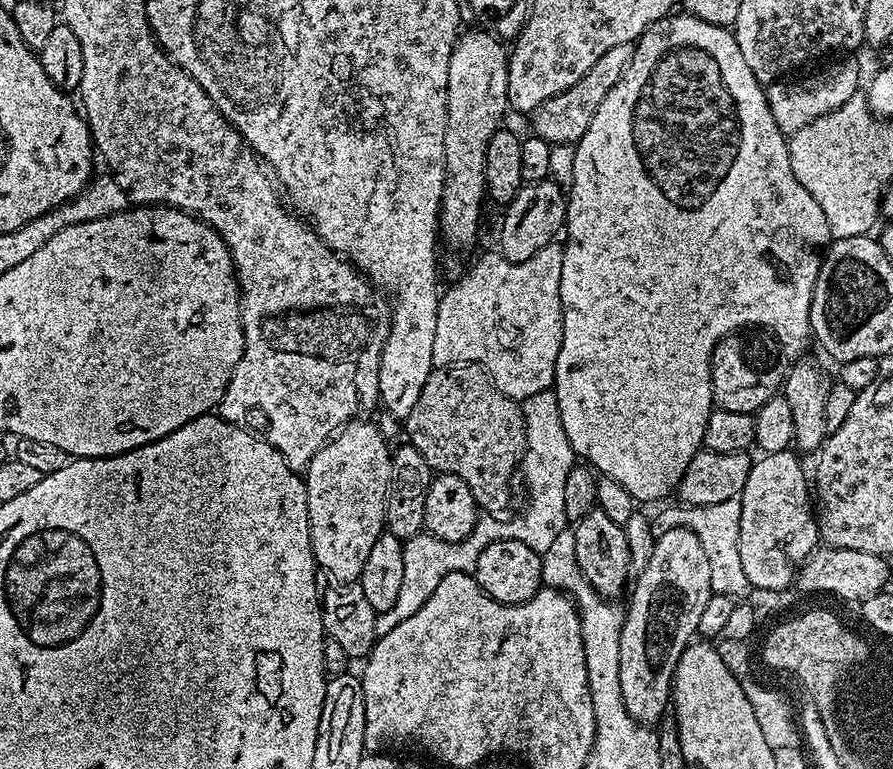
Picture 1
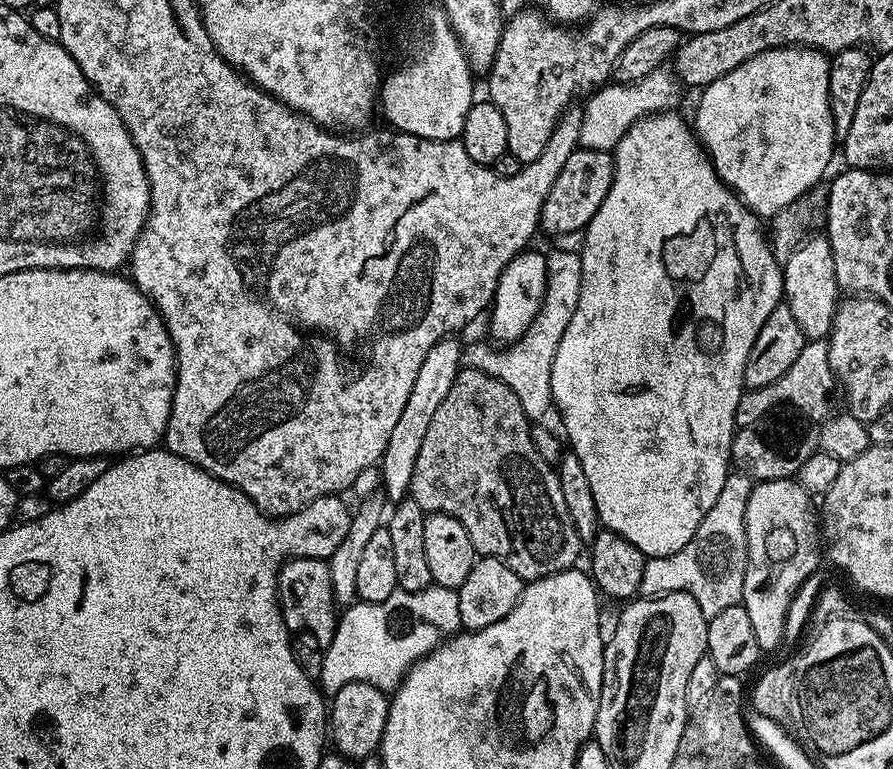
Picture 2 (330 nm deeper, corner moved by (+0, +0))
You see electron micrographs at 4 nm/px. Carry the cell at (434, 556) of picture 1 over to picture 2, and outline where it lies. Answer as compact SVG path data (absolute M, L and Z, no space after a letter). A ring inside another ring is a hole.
M432 584L417 592L394 591L390 594L390 598L377 604L357 602L347 605L339 613L336 633L330 646L323 649L324 661L320 664L319 687L328 694L335 694L350 682L366 682L381 690L393 689L406 669L420 657L427 655L441 641L440 632L461 625L459 597L460 593L455 588L444 588L441 584Z

